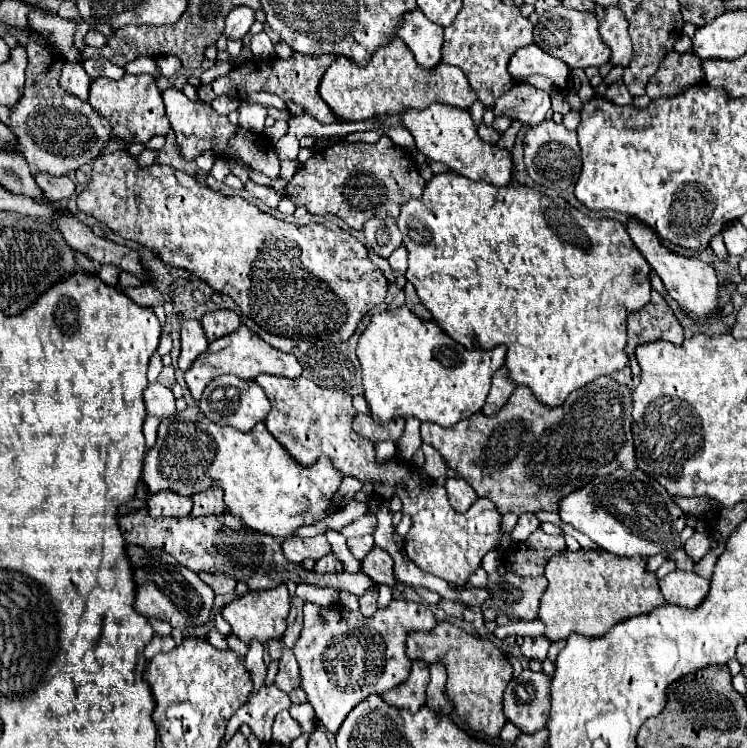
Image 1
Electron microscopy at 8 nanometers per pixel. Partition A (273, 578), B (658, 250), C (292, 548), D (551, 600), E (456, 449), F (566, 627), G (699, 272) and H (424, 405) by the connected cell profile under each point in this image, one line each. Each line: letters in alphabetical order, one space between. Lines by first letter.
A
B G
C
D F
E
H

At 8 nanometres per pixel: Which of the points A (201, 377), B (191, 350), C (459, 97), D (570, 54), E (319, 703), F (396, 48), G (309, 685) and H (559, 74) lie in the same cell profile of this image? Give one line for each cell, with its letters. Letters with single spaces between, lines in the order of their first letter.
A
B
C F
D
E G
H

